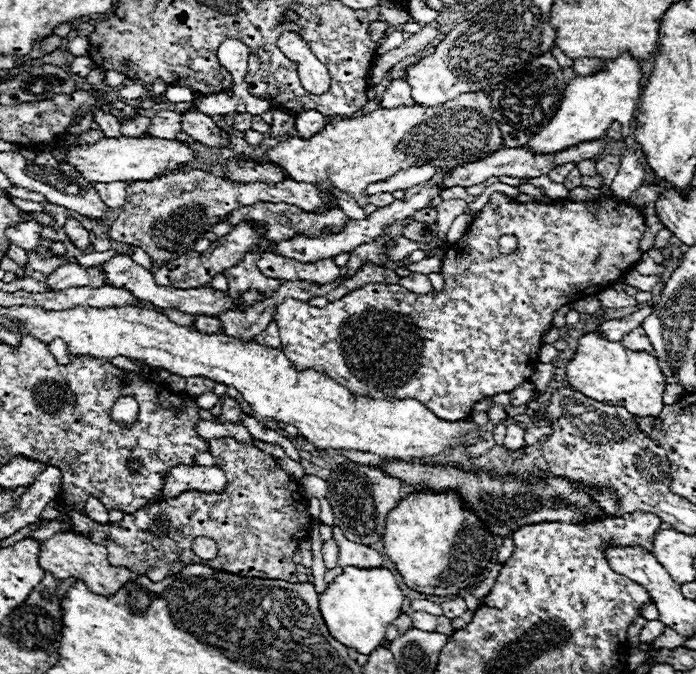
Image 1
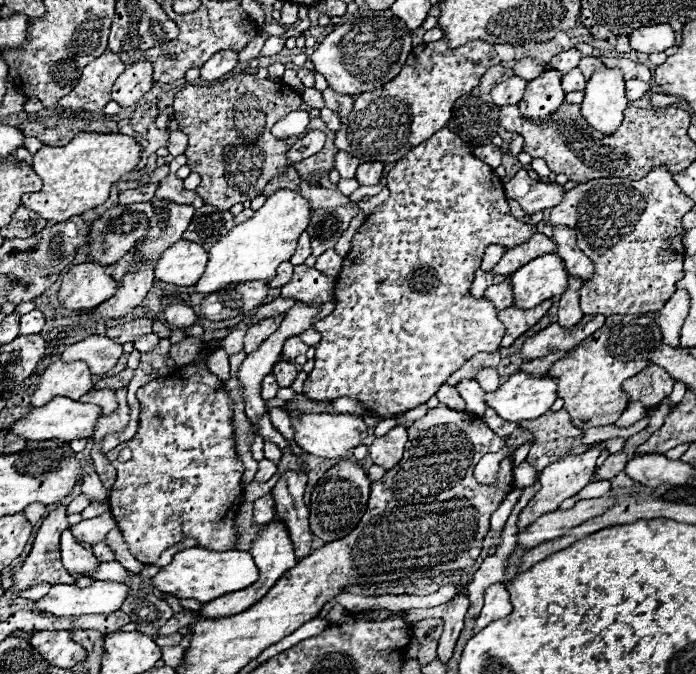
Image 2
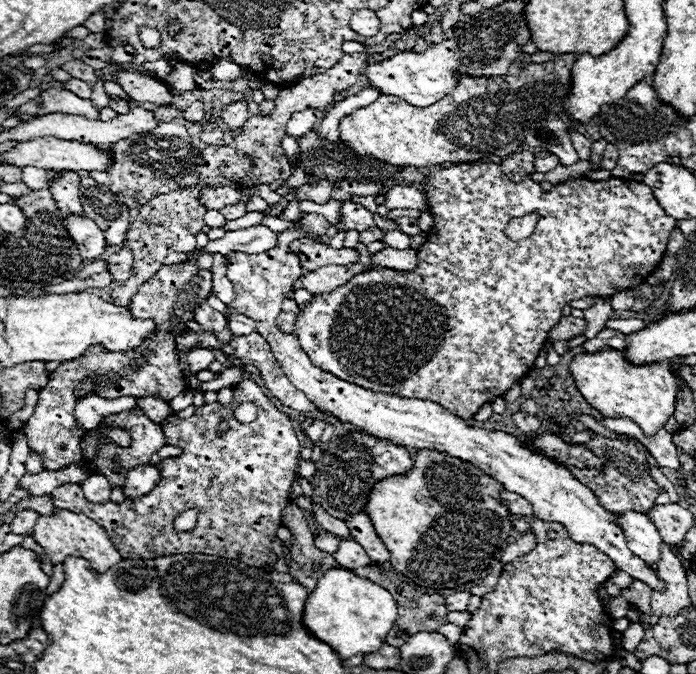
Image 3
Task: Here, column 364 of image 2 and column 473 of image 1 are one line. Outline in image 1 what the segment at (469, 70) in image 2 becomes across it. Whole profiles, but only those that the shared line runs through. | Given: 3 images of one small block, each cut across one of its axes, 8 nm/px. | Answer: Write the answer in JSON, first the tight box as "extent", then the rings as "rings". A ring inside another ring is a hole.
{"extent":[264,92,504,198],"rings":[[[472,92],[472,94],[460,94],[460,98],[454,98],[452,102],[446,102],[444,106],[436,106],[436,108],[414,104],[414,106],[398,106],[398,108],[378,108],[358,118],[344,118],[344,120],[332,118],[324,126],[324,130],[320,130],[310,138],[286,138],[276,148],[266,152],[264,162],[272,162],[274,166],[280,166],[292,180],[310,182],[324,192],[328,192],[328,186],[338,186],[340,190],[356,198],[366,194],[364,188],[368,184],[386,180],[394,176],[398,170],[406,170],[410,166],[430,164],[434,168],[456,168],[468,162],[478,162],[502,150],[504,138],[500,132],[500,124],[492,118],[492,112],[494,112],[492,94]]]}

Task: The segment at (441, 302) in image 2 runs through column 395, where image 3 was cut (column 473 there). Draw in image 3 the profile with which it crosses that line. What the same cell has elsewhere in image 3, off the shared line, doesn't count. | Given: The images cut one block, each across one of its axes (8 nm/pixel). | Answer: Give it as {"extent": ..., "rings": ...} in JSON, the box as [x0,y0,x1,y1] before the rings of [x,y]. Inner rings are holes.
{"extent":[294,164,676,420],"rings":[[[458,164],[458,166],[446,168],[446,170],[438,170],[438,172],[434,172],[432,176],[428,176],[428,178],[426,178],[426,190],[424,190],[424,192],[426,192],[426,196],[428,196],[430,214],[434,216],[434,226],[432,226],[432,230],[428,232],[428,240],[424,242],[424,246],[422,246],[420,252],[418,252],[418,266],[416,266],[416,270],[412,270],[412,272],[396,272],[396,270],[388,270],[388,268],[372,268],[370,272],[356,274],[354,278],[348,280],[348,284],[336,288],[336,290],[330,292],[330,294],[312,296],[312,300],[310,300],[308,304],[300,306],[300,312],[298,312],[298,316],[296,316],[294,334],[296,334],[296,338],[300,340],[300,346],[302,346],[302,350],[308,354],[308,358],[312,358],[314,366],[320,366],[322,370],[328,370],[330,374],[336,374],[336,378],[344,378],[346,382],[356,382],[356,386],[364,386],[366,390],[384,390],[386,394],[400,394],[402,398],[424,398],[424,400],[430,400],[430,402],[436,402],[436,404],[444,406],[446,410],[450,410],[452,414],[460,416],[462,420],[472,418],[484,404],[490,404],[494,398],[502,396],[506,390],[512,388],[514,382],[522,380],[522,378],[528,374],[528,370],[532,370],[532,366],[534,366],[534,362],[536,362],[540,350],[542,350],[544,344],[546,344],[548,332],[552,330],[552,326],[556,326],[556,324],[560,322],[560,318],[562,318],[562,308],[564,308],[566,304],[570,304],[572,300],[580,300],[580,298],[584,298],[584,296],[602,296],[602,298],[614,296],[614,294],[624,292],[624,290],[628,290],[628,288],[632,288],[632,286],[636,286],[636,284],[642,284],[642,282],[650,276],[650,272],[660,264],[662,254],[664,254],[666,244],[668,244],[668,238],[670,238],[670,232],[672,232],[674,226],[676,226],[676,220],[672,220],[672,218],[664,212],[664,208],[662,208],[662,206],[658,204],[658,200],[654,198],[650,186],[646,186],[644,182],[634,182],[634,180],[630,180],[630,178],[628,178],[628,180],[624,180],[624,178],[610,178],[610,180],[602,180],[602,182],[594,182],[594,180],[588,180],[588,178],[570,178],[570,180],[566,180],[566,182],[556,184],[550,192],[542,192],[540,184],[532,182],[530,176],[526,176],[526,178],[524,178],[522,182],[518,182],[518,184],[510,182],[510,180],[502,174],[502,170],[500,170],[498,164]],[[534,212],[538,214],[538,222],[536,222],[536,228],[534,228],[532,236],[528,236],[528,238],[524,238],[524,240],[518,240],[518,242],[512,242],[512,240],[504,234],[504,228],[508,226],[508,222],[510,222],[512,218],[520,218],[520,216],[534,214]]]}

